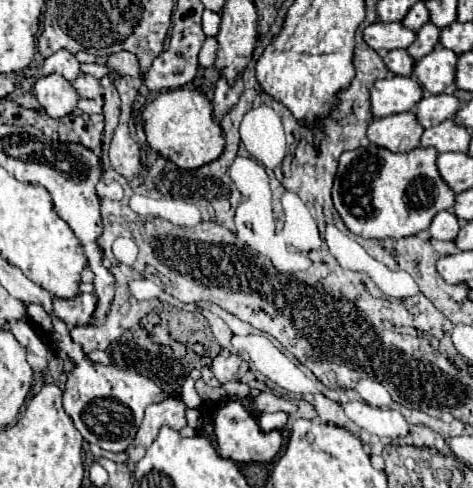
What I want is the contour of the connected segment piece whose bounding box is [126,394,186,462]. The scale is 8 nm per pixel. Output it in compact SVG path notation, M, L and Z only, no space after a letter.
M180 394L168 396L162 402L150 404L146 408L138 434L136 434L134 442L130 444L130 448L126 450L132 462L138 462L146 454L148 446L156 440L158 430L162 426L170 426L174 430L182 430L186 426L186 404Z

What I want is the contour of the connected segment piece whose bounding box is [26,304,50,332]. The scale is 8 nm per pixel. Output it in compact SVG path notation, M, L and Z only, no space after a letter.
M28 304L26 306L26 314L30 316L30 320L34 320L36 324L40 324L44 330L50 332L50 316L46 316L44 308L38 304Z

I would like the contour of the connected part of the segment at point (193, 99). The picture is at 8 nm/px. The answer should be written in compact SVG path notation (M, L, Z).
M176 90L160 94L142 112L142 124L150 148L172 160L178 168L196 170L214 162L224 152L224 136L220 124L212 116L212 104L198 90Z

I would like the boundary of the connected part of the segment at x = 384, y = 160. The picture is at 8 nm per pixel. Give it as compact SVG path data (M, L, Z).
M370 144L366 148L350 150L340 156L338 174L332 188L332 200L336 210L340 212L344 224L350 232L362 238L408 238L422 230L426 230L432 222L432 218L440 210L450 210L456 202L454 190L442 180L438 168L436 168L438 150L436 148L414 148L406 154L394 154L386 148L380 148L376 144Z

